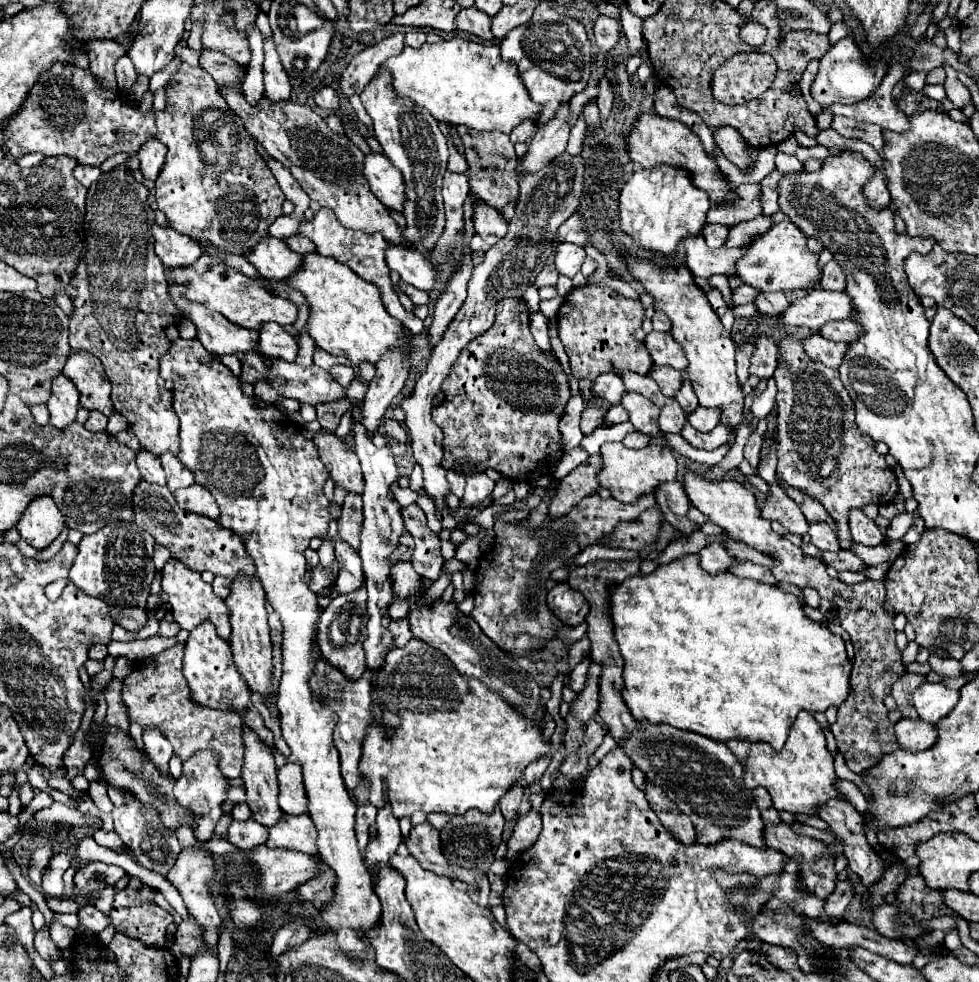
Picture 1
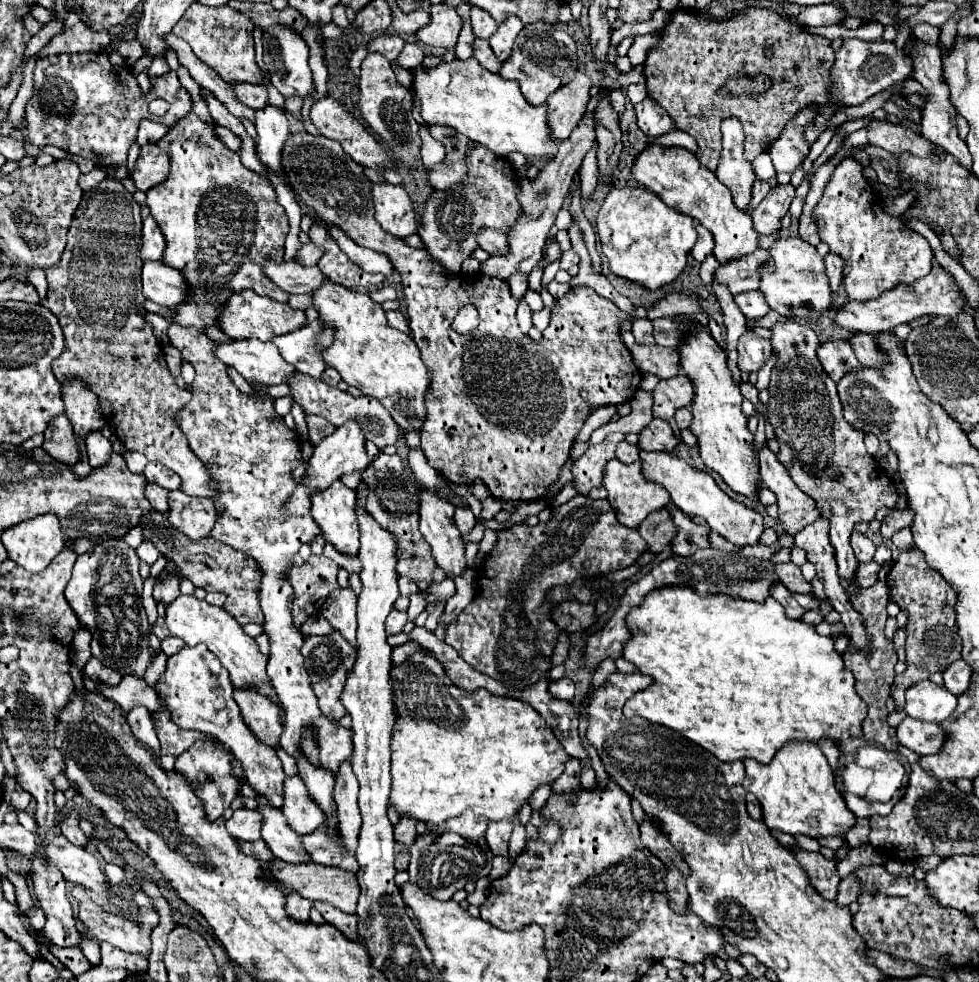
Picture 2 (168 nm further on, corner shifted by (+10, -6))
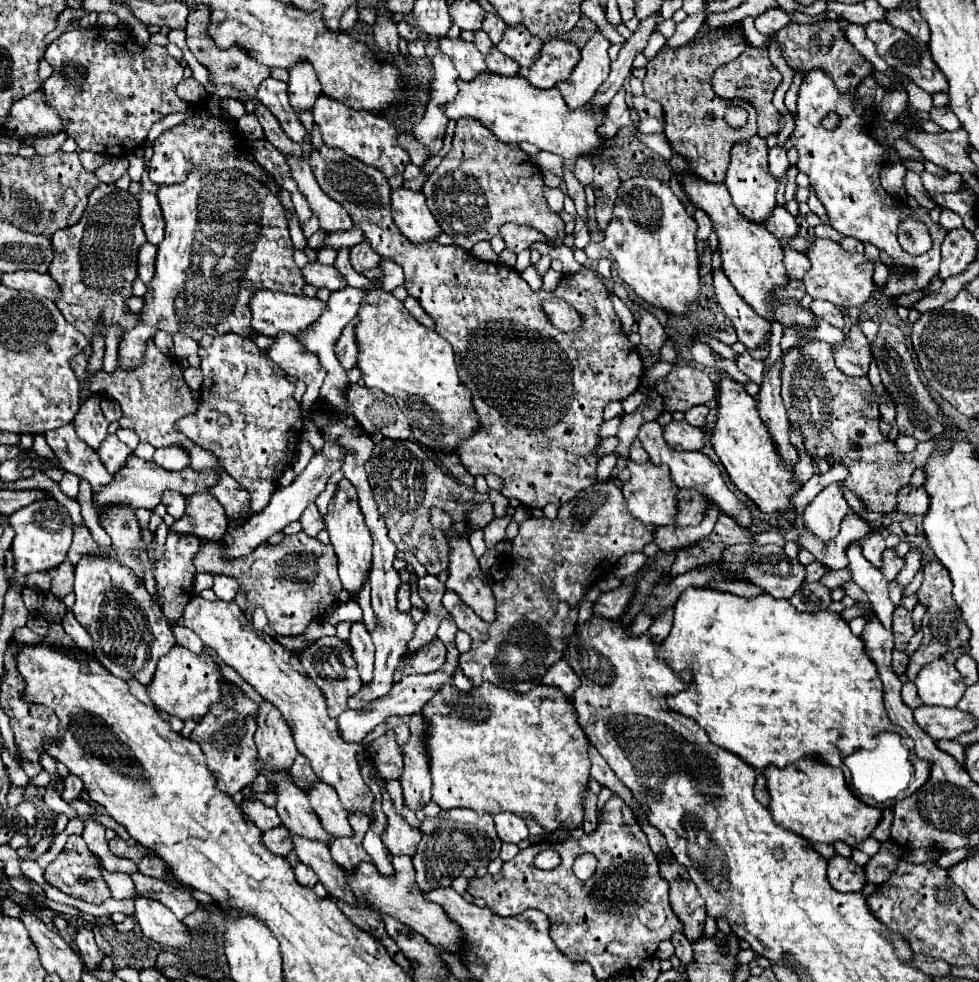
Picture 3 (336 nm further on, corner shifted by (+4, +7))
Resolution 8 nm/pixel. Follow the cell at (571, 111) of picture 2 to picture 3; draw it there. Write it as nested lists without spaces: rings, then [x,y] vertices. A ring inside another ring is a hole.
[[[597,29],[581,49],[581,61],[573,69],[571,77],[557,83],[557,89],[561,91],[569,109],[585,107],[587,101],[591,101],[595,95],[595,89],[599,89],[599,85],[607,79],[611,63],[607,55],[609,45],[609,39],[601,33],[601,29]]]

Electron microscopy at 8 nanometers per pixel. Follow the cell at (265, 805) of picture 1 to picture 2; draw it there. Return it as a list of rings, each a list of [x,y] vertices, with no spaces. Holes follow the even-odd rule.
[[[257,794],[255,800],[257,800],[257,812],[263,816],[261,838],[265,840],[273,856],[285,862],[307,862],[309,856],[301,846],[301,838],[293,830],[289,830],[289,824],[285,822],[281,810],[271,806],[269,800],[261,794]]]

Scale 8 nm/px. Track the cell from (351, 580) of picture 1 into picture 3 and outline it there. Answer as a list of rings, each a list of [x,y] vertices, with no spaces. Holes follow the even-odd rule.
[[[353,623],[351,627],[351,649],[353,649],[353,657],[357,661],[357,669],[359,669],[359,677],[363,681],[363,685],[371,683],[373,679],[373,645],[371,645],[371,635],[365,629],[363,623]]]

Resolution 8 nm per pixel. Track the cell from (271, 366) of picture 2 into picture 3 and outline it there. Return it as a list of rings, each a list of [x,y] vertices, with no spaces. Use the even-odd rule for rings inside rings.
[[[281,333],[273,339],[273,345],[267,349],[269,359],[273,359],[287,375],[305,381],[307,391],[303,403],[309,407],[317,397],[321,383],[325,379],[325,369],[319,363],[319,357],[313,351],[307,351],[295,335]]]

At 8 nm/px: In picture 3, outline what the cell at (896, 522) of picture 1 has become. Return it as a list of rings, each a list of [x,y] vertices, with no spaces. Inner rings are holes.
[[[907,485],[899,491],[899,513],[905,515],[925,515],[929,509],[929,497],[925,487]]]

